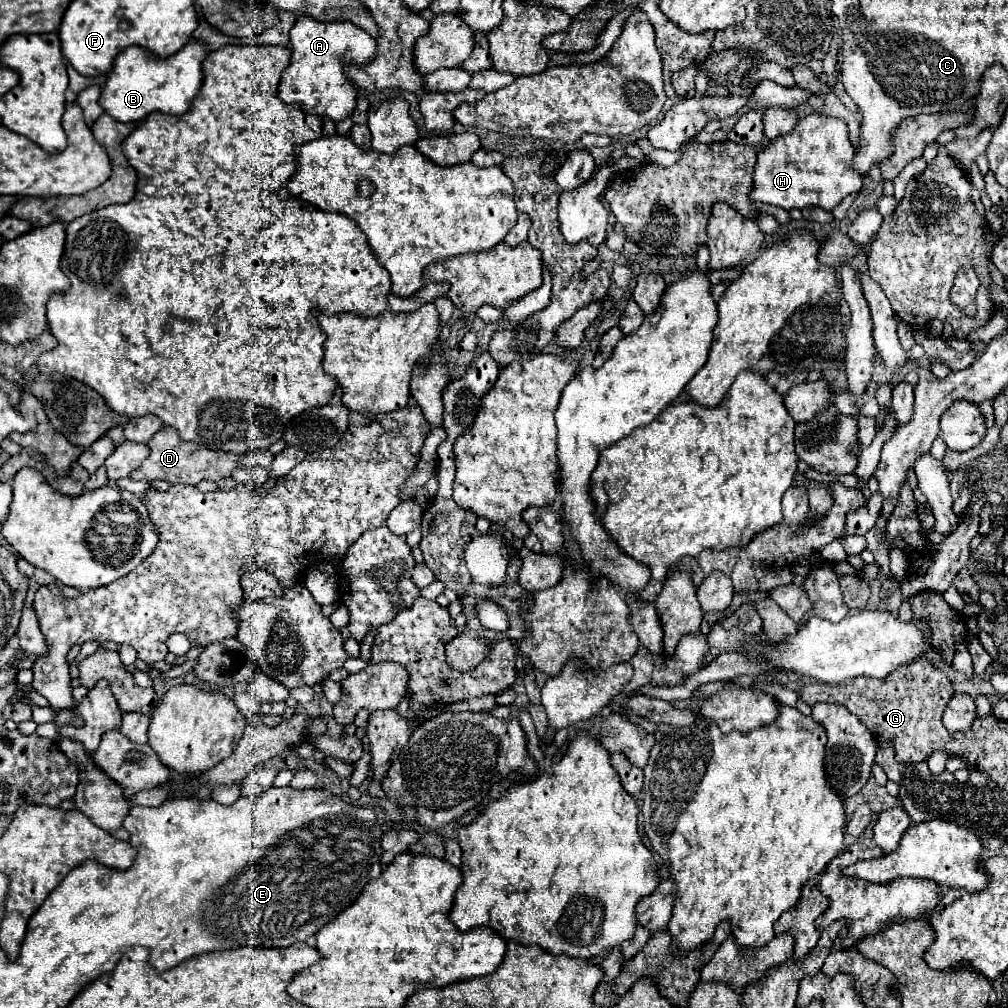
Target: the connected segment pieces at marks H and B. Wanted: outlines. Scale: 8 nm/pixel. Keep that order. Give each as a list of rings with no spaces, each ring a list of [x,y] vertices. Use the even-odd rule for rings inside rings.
[[[809,114],[789,134],[775,138],[759,152],[749,196],[755,202],[767,202],[785,210],[803,210],[807,206],[833,210],[845,196],[857,194],[863,188],[863,178],[851,170],[851,162],[853,144],[847,134],[847,124],[839,118]]]
[[[195,40],[185,46],[181,54],[165,58],[165,62],[161,62],[161,58],[153,58],[153,54],[145,54],[139,46],[129,46],[129,50],[123,50],[123,54],[113,60],[111,74],[101,90],[101,108],[119,122],[141,122],[151,112],[181,116],[189,110],[197,90],[201,88],[201,62],[205,56],[203,46],[197,46]]]

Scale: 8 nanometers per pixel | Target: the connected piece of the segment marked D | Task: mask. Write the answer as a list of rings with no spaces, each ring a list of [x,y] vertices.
[[[169,426],[159,430],[147,446],[149,446],[149,456],[145,458],[141,468],[133,470],[133,474],[131,474],[133,480],[143,480],[143,482],[165,480],[169,484],[193,484],[195,486],[201,480],[213,480],[215,482],[219,478],[229,478],[231,472],[239,466],[239,456],[225,454],[225,452],[213,452],[213,450],[201,448],[193,442],[185,442]]]

